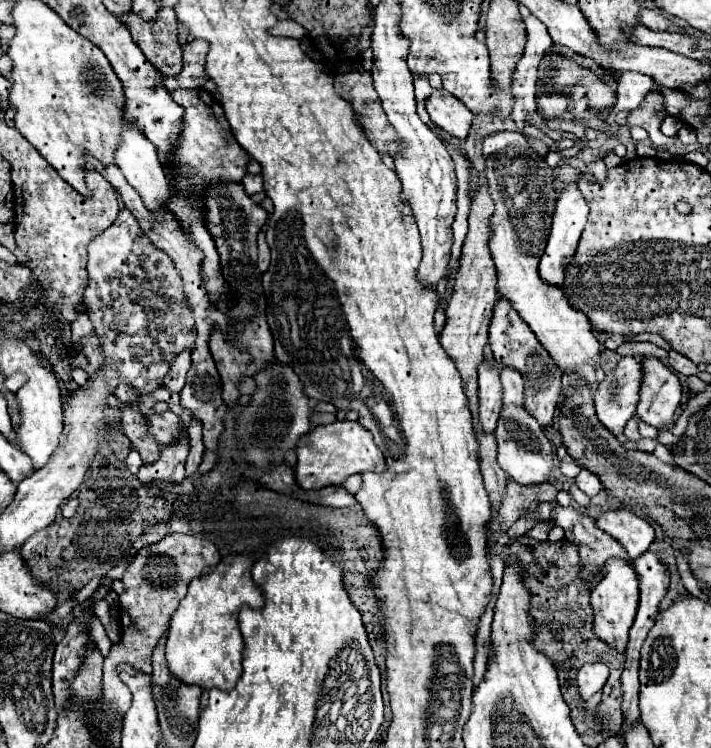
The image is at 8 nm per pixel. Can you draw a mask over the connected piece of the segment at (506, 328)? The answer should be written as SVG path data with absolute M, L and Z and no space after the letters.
M499 299L493 311L491 327L489 327L489 345L499 365L507 365L517 369L525 379L525 409L539 421L541 429L547 429L551 425L555 405L559 401L561 393L561 373L557 373L557 365L553 365L553 359L549 353L545 353L543 345L533 337L533 331L525 321L521 321L519 313L511 307L507 299Z

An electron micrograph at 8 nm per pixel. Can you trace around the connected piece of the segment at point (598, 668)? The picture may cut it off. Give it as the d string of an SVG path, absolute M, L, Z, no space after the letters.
M587 663L577 673L577 685L583 699L593 697L597 691L603 689L609 677L609 667L605 663Z

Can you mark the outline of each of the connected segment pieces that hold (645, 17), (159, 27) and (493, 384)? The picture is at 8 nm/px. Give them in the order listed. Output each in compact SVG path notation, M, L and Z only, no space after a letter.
M641 7L639 11L639 23L643 23L645 27L653 29L653 31L669 31L669 33L685 33L683 29L675 27L669 19L663 17L663 13L659 9L647 9Z
M165 7L159 11L157 21L143 21L135 13L123 19L123 25L131 31L133 41L141 47L145 57L167 77L177 77L181 73L183 57L181 45L177 41L177 17L175 11Z
M481 363L479 367L479 421L481 429L493 433L495 423L501 411L501 379L497 369L489 369L487 363Z

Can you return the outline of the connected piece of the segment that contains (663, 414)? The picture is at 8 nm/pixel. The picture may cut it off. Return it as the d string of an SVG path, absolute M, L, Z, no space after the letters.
M645 355L645 377L641 379L641 401L637 415L661 429L671 429L671 417L681 403L681 383L677 375L657 357Z

